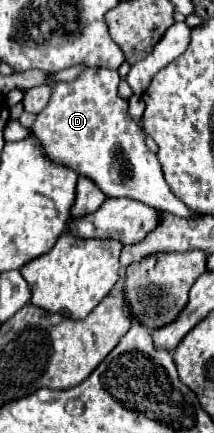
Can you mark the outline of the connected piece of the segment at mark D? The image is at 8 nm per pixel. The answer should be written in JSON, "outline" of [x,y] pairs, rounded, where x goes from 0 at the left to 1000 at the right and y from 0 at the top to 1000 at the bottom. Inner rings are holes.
{"outline":[[[411,157],[336,189],[271,189],[243,203],[243,226],[234,226],[224,245],[178,263],[140,305],[196,328],[206,351],[243,370],[290,374],[290,379],[327,383],[336,393],[355,393],[364,402],[439,416],[495,453],[514,453],[514,457],[589,453],[589,457],[673,467],[710,480],[757,480],[757,485],[813,490],[860,503],[907,499],[907,490],[879,485],[794,443],[794,434],[757,406],[729,356],[701,356],[701,346],[682,342],[682,328],[673,328],[682,314],[673,314],[654,286],[598,268],[598,236],[551,222],[551,189],[561,189],[551,166],[505,162],[505,157]]]}

